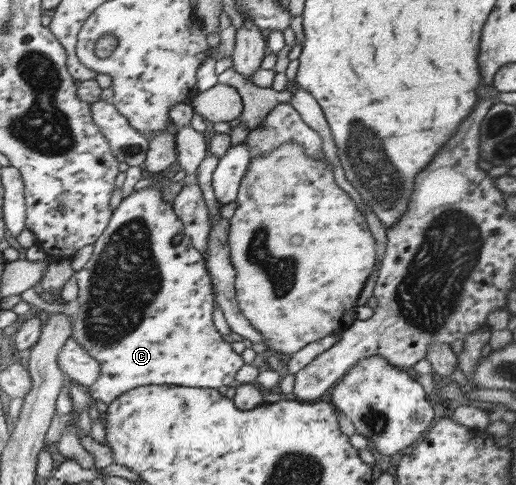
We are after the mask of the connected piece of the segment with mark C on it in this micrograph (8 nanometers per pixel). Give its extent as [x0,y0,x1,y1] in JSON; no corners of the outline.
[72,186,244,406]

